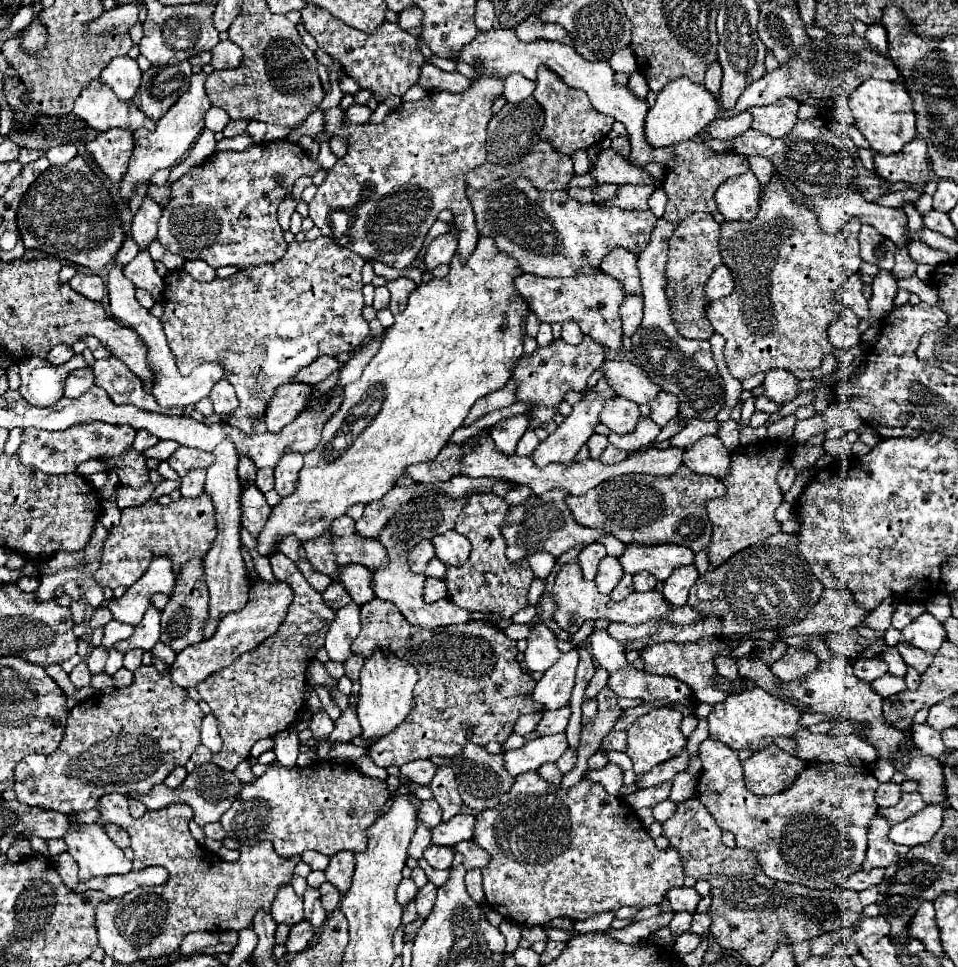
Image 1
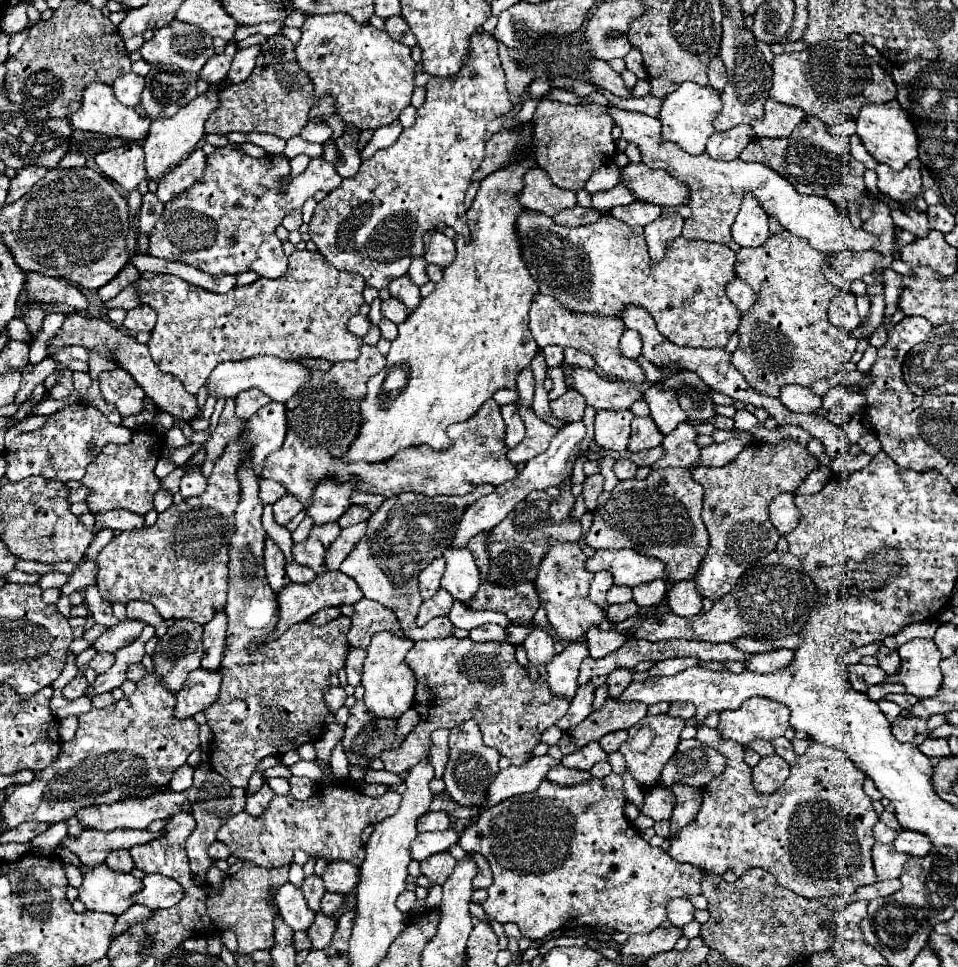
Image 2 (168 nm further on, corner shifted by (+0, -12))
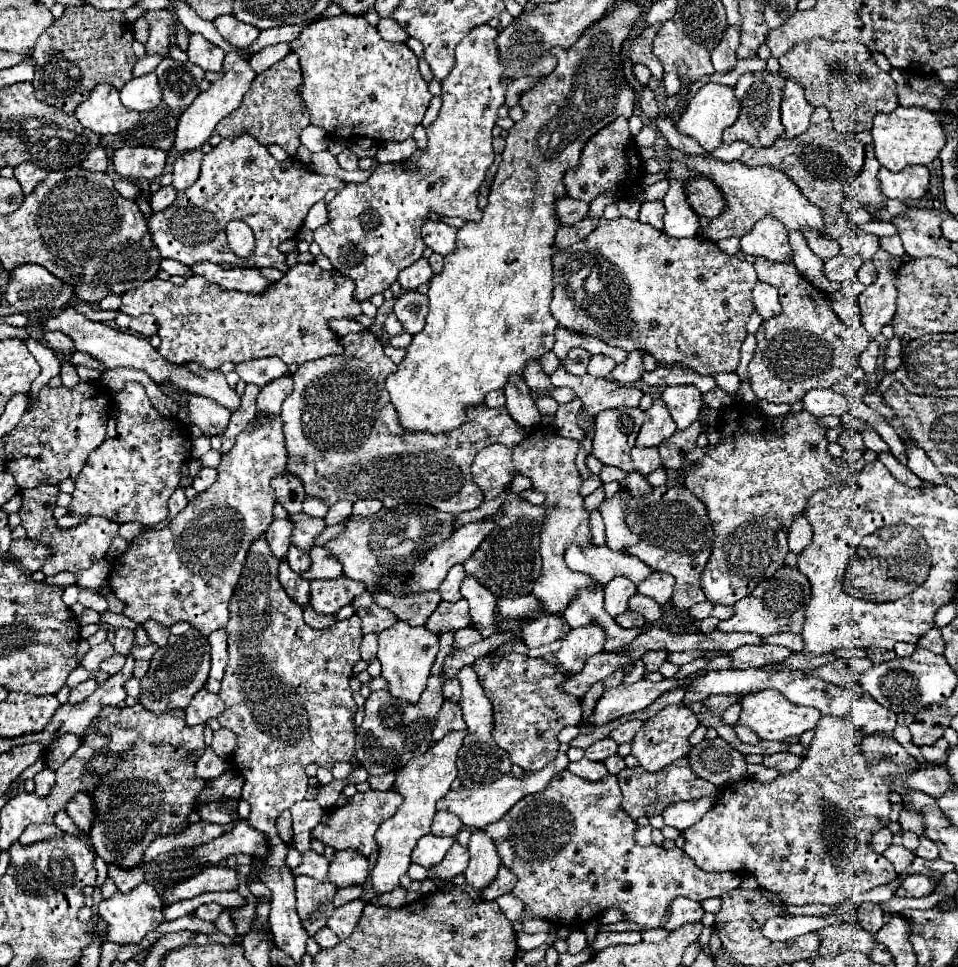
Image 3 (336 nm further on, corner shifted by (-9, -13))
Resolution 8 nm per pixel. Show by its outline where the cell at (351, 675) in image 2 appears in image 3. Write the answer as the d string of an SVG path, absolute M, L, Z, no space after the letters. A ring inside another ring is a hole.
M366 634L360 650L362 650L362 660L372 662L376 658L376 652L378 652L378 636L376 634Z

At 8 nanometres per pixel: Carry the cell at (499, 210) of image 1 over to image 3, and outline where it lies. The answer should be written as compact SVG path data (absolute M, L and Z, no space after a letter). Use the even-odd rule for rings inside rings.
M620 216L616 220L600 218L598 228L566 252L554 248L552 264L554 300L550 310L560 326L596 336L608 346L620 346L626 352L642 350L660 364L682 362L698 374L736 372L746 322L754 312L752 286L758 282L750 262L724 254L704 238L668 238L668 234L648 224Z

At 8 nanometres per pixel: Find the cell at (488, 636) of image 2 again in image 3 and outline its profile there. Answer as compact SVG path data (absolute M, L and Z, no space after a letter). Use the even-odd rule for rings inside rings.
M474 628L454 630L454 644L452 644L452 648L466 648L466 646L470 646L474 642L480 642L480 640L482 640L482 636Z

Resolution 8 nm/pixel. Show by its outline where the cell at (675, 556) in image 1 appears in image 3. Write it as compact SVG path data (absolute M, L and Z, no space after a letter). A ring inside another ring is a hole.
M572 544L568 546L564 558L570 570L588 574L600 584L608 584L616 576L626 576L632 582L640 584L652 574L650 566L646 566L640 558L608 550L608 546Z

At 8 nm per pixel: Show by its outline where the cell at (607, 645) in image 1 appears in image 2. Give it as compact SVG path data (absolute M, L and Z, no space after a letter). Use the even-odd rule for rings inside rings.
M597 627L589 629L587 631L587 645L589 645L589 655L593 659L601 659L609 653L613 653L615 649L619 649L625 641L627 641L627 635L625 633L619 633L619 631L599 631Z

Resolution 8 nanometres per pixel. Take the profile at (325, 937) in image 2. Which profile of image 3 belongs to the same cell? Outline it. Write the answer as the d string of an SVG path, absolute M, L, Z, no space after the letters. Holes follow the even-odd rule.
M354 900L350 904L344 904L344 906L336 908L334 916L328 920L328 926L338 934L340 940L346 940L354 932L354 926L362 916L364 906L366 906L364 900Z

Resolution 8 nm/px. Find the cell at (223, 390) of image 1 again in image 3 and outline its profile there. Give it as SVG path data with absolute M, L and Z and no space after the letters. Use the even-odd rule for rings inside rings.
M284 374L284 378L270 382L258 394L258 412L268 414L268 416L278 416L280 406L290 392L292 392L292 376L290 374Z

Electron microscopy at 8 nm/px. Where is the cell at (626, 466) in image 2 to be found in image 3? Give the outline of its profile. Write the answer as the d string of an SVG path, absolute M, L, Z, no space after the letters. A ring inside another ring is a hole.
M634 446L632 448L632 462L634 462L636 470L644 476L650 474L652 470L664 468L664 464L660 462L658 448L638 448L638 446Z

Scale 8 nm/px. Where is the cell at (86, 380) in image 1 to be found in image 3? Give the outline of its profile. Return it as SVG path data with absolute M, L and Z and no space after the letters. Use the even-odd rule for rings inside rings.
M62 360L60 378L62 378L62 384L68 386L68 388L74 388L74 386L80 382L80 378L78 378L78 374L76 374L76 368L74 368L68 360Z

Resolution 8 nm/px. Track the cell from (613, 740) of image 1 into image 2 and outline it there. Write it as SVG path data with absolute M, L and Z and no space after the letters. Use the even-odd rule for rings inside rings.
M617 731L617 733L609 733L609 735L605 735L601 741L599 741L599 745L601 745L601 749L605 751L605 753L615 753L615 751L619 751L619 747L621 747L621 743L627 739L627 731Z

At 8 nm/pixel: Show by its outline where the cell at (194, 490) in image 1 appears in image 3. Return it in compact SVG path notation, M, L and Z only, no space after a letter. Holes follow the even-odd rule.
M202 468L200 474L194 478L192 488L194 488L196 492L204 492L204 490L210 488L214 482L216 482L216 470L214 470L214 468Z

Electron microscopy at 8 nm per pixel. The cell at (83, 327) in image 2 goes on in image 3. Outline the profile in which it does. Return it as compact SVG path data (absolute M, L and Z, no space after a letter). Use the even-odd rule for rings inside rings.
M178 390L188 398L188 410L190 410L190 420L196 424L206 436L220 436L224 432L224 426L228 426L228 418L232 412L228 408L218 406L210 398L204 396L190 396L182 390Z

